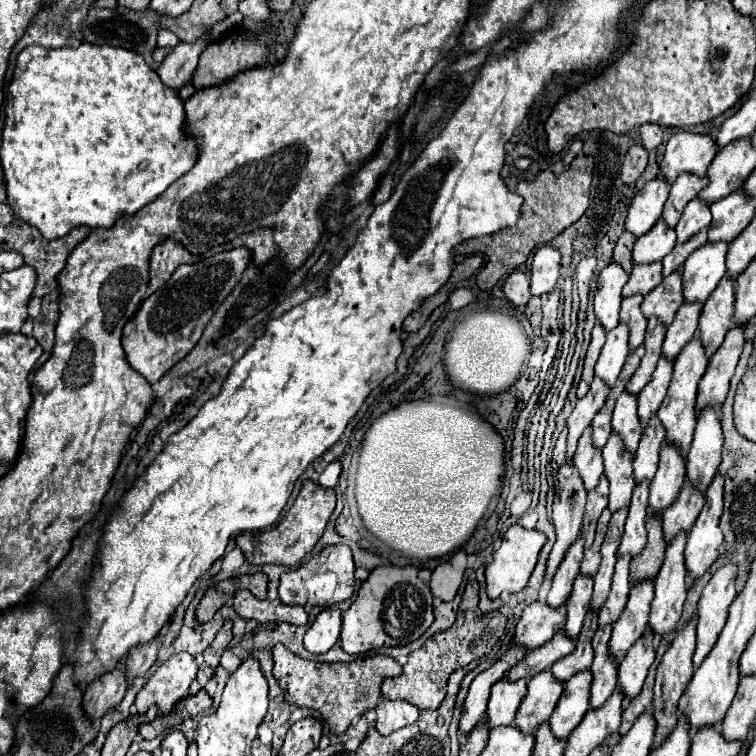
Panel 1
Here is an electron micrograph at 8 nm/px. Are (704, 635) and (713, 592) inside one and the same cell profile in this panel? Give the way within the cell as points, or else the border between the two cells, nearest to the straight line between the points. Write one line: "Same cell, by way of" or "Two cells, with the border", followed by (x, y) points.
Same cell, by way of (711, 614)

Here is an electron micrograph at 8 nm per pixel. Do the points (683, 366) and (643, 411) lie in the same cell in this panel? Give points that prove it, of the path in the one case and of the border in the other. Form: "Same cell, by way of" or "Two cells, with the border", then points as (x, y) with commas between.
Two cells, with the border (657, 414), (660, 405), (662, 405), (662, 401), (664, 401), (664, 399), (666, 398), (669, 389), (669, 384), (672, 380), (673, 360)

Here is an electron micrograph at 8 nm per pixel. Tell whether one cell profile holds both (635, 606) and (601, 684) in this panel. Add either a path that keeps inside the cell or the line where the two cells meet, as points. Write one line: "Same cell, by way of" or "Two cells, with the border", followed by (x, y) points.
Two cells, with the border (613, 624), (609, 648), (611, 649), (612, 655), (619, 660)

